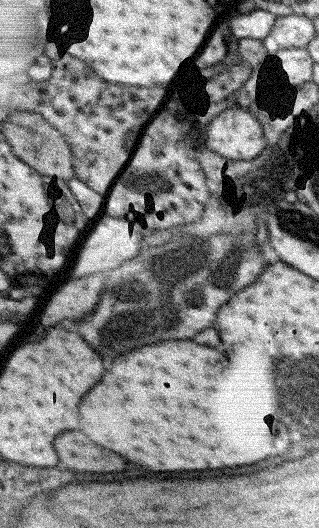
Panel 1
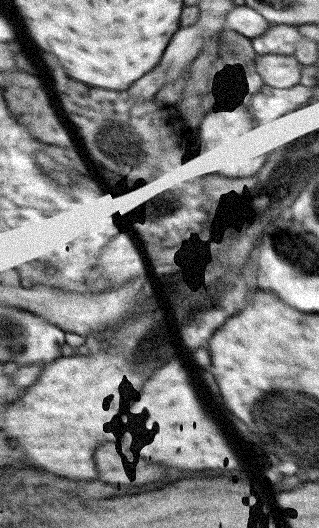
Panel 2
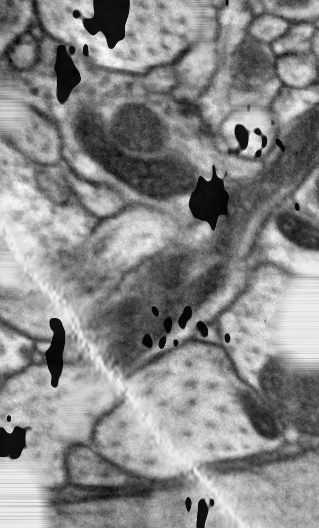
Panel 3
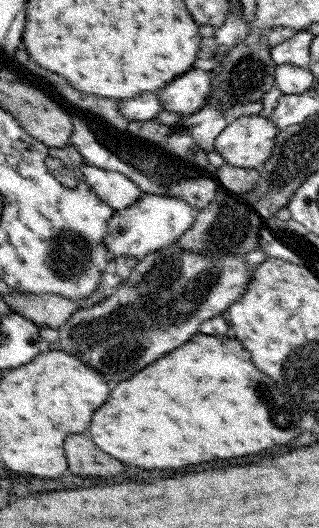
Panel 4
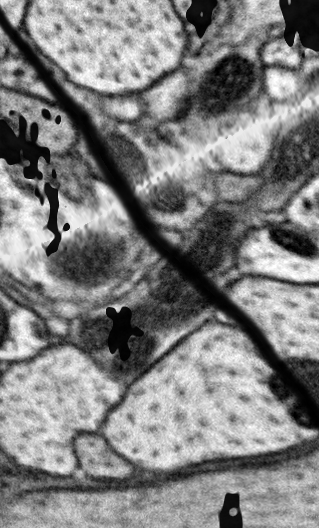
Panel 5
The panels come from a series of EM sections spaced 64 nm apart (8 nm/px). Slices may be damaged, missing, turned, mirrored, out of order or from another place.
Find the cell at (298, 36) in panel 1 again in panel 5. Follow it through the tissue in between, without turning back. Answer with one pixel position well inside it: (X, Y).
(283, 50)

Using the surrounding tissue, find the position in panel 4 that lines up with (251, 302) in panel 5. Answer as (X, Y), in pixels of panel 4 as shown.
(272, 287)

